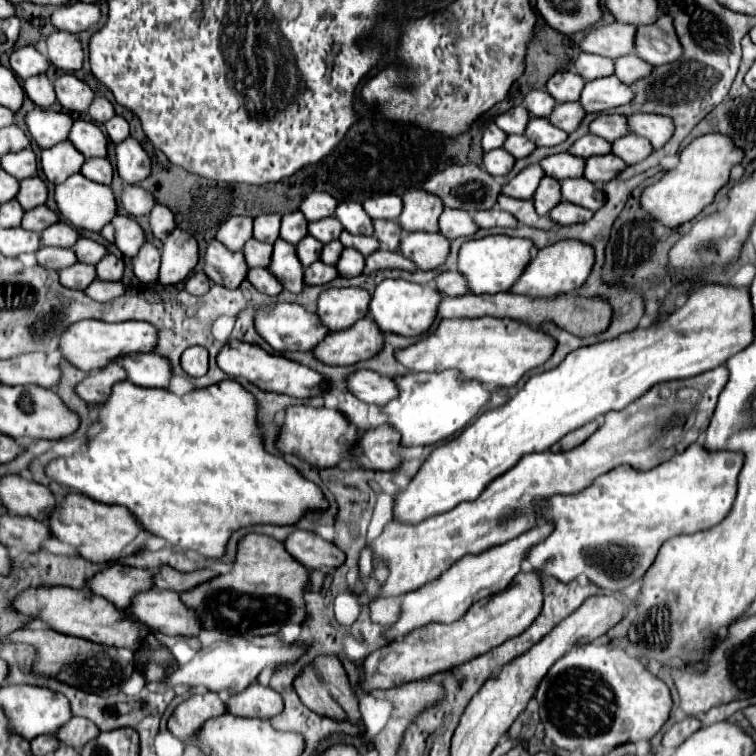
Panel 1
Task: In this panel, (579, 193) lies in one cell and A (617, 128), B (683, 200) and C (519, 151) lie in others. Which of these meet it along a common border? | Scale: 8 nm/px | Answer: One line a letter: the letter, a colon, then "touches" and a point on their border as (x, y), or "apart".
A: apart
B: apart
C: apart

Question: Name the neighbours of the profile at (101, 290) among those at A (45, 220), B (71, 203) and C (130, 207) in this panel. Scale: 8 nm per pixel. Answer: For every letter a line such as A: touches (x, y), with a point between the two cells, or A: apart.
A: apart
B: apart
C: apart

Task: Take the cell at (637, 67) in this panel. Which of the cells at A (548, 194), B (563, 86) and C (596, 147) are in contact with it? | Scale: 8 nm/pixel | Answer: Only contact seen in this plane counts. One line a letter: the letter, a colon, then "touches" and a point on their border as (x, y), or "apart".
A: apart
B: apart
C: apart

